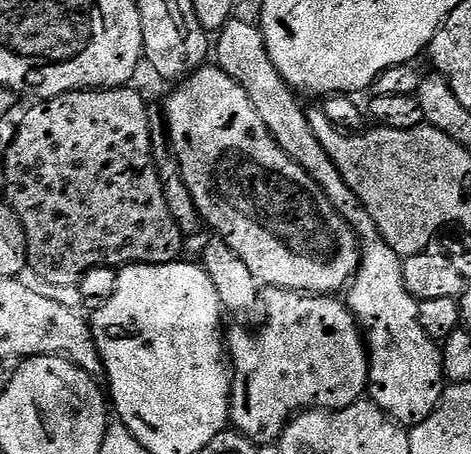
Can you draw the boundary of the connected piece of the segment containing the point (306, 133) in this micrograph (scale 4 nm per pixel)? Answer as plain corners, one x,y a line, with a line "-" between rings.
233,18
226,27
217,33
216,40
219,41
216,44
214,41
213,56
214,59
215,56
219,59
216,60
217,66
237,81
245,90
245,94
249,94
249,98
257,106
257,112
261,114
262,121
269,126
269,130
275,141
281,146
281,150
285,150
285,154
289,154
289,158
293,158
293,162
297,162
297,166
304,168
313,178
313,182
317,182
317,186
321,186
321,190
325,190
329,202
333,202
336,210
351,223
355,235
361,241
359,268
355,272
355,279
346,289
345,303
355,315
355,320
359,323
367,345
367,360
371,363
367,375
370,399
374,400
376,406
381,410
385,410
385,414
391,417
396,424
414,426
425,422
425,418
429,418
433,414
433,410
439,405
439,399
443,396
445,387
443,350
437,341
429,338
429,334
425,334
425,330
421,330
419,301
409,294
409,290
405,286
404,257
399,256
397,250
393,250
393,246
389,246
389,242
385,242
385,238
379,232
377,222
373,222
373,218
369,214
369,210
365,210
361,198
357,198
357,194
349,186
349,182
345,182
345,178
341,176
341,170
337,168
333,158
329,156
329,150
325,150
325,146
321,146
321,142
317,140
317,134
313,134
313,126
309,126
307,112
299,105
300,97
295,89
289,87
285,82
285,78
281,78
277,66
273,66
273,58
269,58
269,50
265,46
262,27
259,24
250,24
244,20

